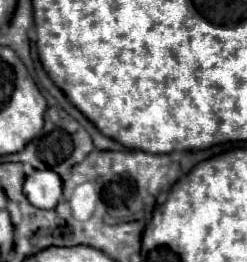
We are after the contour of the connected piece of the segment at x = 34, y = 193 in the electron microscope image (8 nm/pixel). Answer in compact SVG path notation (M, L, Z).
M34 171L26 177L24 195L38 209L54 209L62 197L62 181L54 171Z

